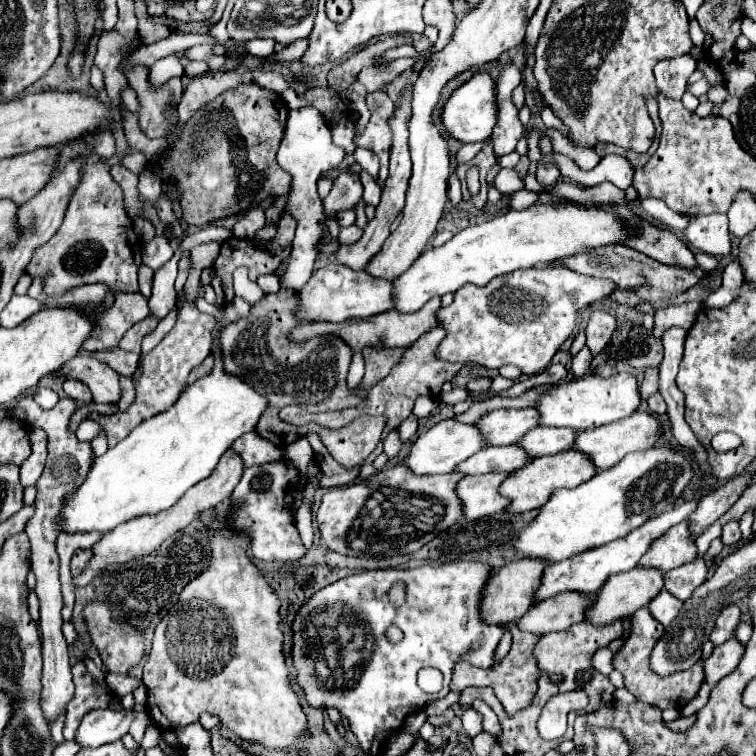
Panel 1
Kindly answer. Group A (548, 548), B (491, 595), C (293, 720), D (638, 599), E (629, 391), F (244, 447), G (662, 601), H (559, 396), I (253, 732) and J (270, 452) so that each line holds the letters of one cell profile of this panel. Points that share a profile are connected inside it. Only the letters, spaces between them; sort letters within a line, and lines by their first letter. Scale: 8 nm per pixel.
A
B
C I
D
E H
F J
G

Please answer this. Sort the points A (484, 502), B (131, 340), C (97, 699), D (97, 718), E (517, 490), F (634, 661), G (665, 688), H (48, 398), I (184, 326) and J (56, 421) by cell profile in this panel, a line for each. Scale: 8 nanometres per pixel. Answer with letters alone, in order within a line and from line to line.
A
B
C
D
E
F G
H
I
J

